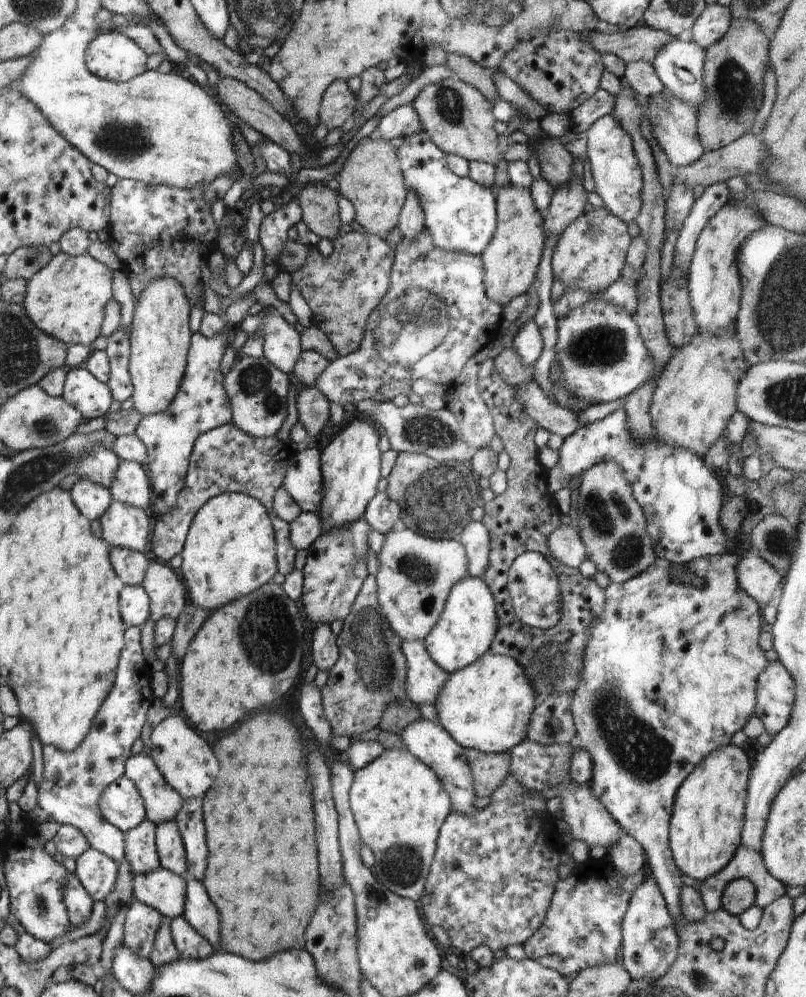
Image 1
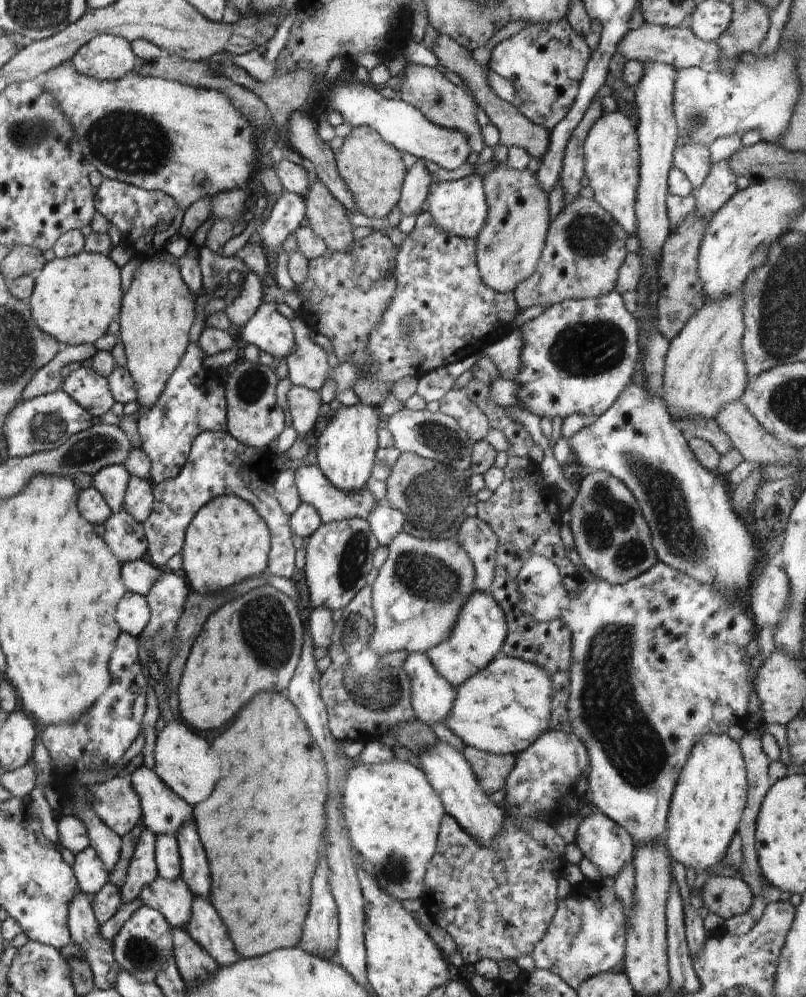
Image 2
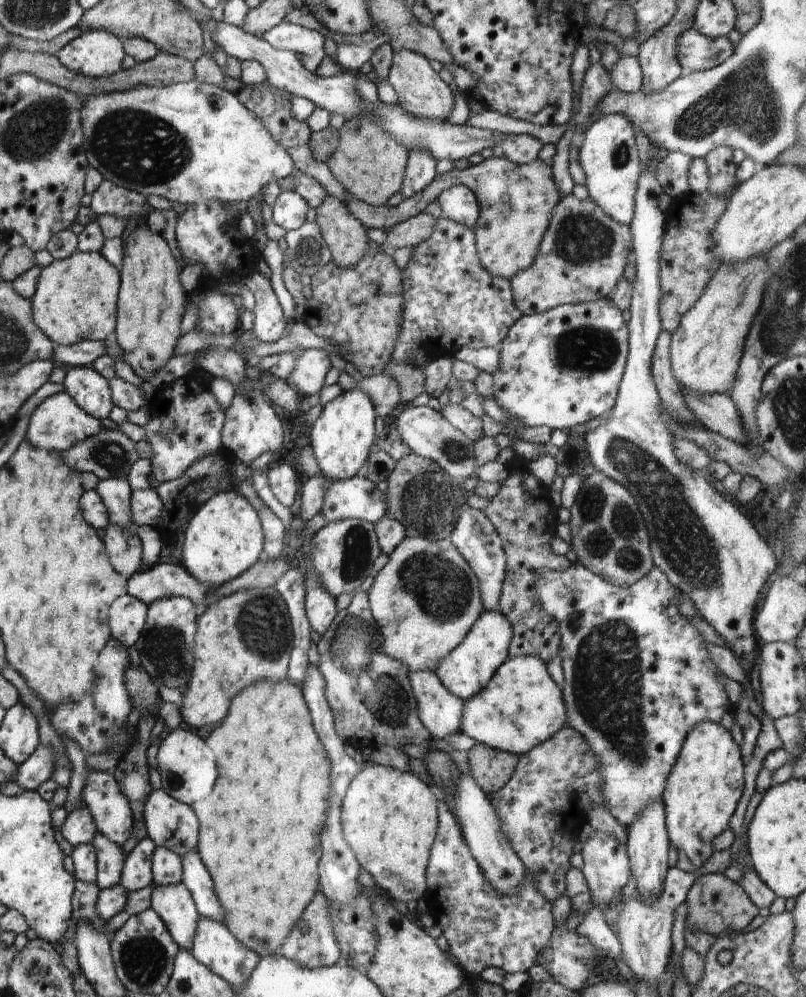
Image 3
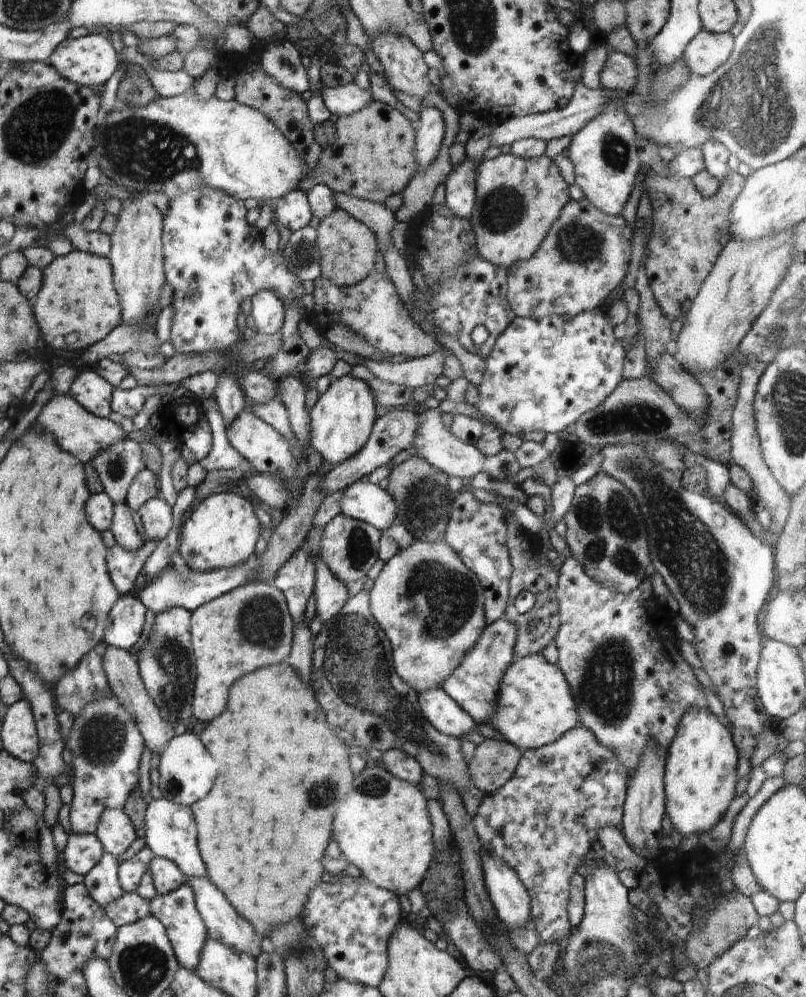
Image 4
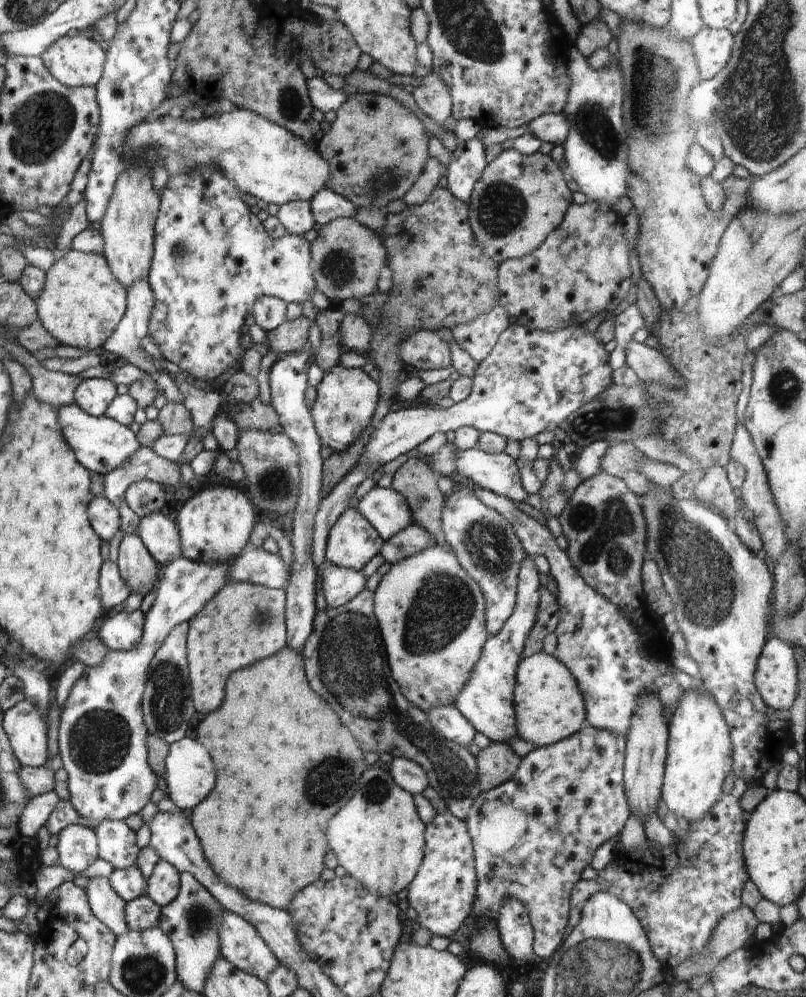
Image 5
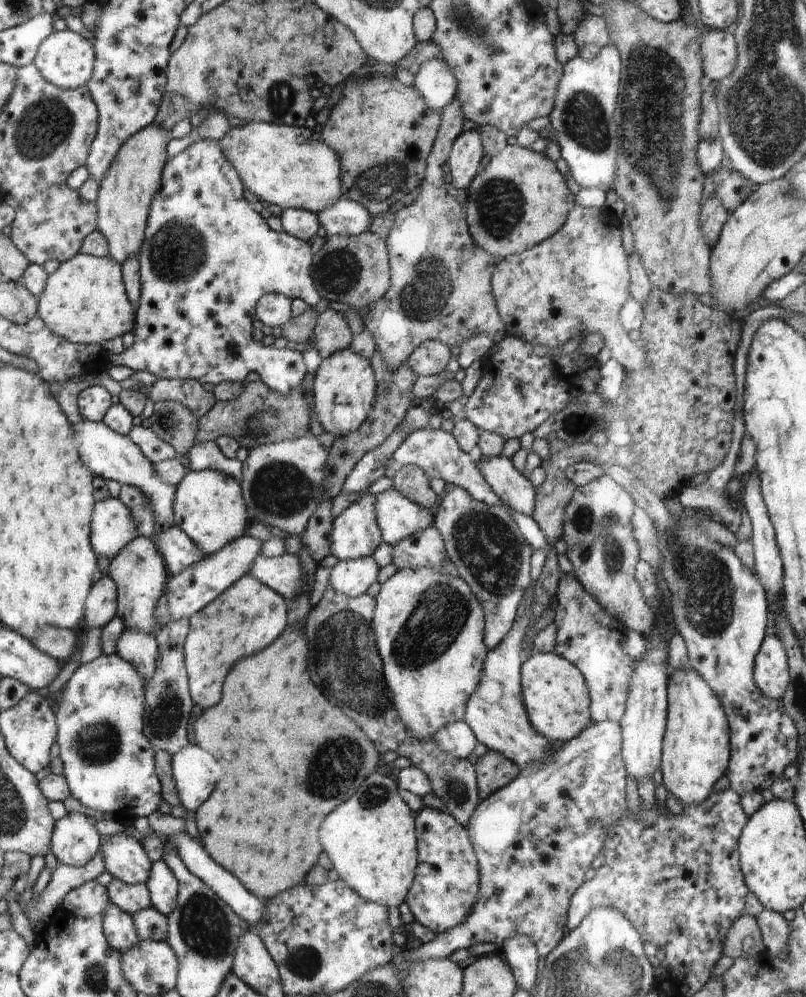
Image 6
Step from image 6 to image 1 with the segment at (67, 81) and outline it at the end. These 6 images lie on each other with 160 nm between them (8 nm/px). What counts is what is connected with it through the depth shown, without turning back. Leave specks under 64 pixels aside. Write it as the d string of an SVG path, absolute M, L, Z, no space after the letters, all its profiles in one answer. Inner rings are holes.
M104 30L86 52L87 68L94 76L125 83L146 72L148 54L123 32Z

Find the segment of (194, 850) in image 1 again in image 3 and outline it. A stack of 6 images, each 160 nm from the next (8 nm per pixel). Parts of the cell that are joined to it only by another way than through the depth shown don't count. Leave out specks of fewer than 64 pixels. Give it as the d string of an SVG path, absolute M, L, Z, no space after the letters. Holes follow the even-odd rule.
M196 851L189 852L181 858L181 863L183 866L181 883L191 892L199 915L224 924L225 912L216 898L212 878L206 866L202 864L200 855Z

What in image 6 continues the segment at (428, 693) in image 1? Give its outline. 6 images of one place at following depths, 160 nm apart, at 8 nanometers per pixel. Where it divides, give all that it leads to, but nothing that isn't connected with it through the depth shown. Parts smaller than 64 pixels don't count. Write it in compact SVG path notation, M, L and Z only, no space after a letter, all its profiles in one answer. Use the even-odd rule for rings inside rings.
M465 721L447 724L438 730L432 738L444 752L459 759L467 759L478 742Z

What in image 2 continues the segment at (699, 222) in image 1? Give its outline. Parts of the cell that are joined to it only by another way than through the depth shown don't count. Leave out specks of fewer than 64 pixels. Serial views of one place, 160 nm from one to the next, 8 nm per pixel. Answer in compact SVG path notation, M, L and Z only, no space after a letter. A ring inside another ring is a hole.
M726 161L711 165L708 176L695 194L695 217L712 216L738 191L737 176Z

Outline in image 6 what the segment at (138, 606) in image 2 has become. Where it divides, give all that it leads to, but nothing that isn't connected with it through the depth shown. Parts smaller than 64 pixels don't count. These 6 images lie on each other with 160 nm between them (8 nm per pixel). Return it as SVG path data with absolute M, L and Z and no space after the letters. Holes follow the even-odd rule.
M124 628L118 639L116 654L130 662L147 684L159 658L155 635L126 631Z

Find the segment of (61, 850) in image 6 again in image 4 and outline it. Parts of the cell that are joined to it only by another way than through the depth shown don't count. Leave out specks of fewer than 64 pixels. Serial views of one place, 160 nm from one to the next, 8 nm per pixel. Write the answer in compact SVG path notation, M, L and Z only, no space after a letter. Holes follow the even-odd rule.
M71 834L64 853L64 866L72 872L86 876L105 855L104 846L95 834Z

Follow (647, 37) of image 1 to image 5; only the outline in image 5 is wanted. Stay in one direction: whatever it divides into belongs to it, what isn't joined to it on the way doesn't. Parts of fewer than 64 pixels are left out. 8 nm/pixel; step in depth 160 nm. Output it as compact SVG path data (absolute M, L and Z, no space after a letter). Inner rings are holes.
M705 25L690 40L701 79L713 78L731 58L734 40L728 29L710 29Z

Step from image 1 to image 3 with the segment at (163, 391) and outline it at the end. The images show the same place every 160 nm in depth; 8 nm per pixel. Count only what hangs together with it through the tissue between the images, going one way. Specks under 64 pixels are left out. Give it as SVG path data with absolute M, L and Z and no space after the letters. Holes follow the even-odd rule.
M131 226L123 234L121 296L115 338L123 350L123 360L144 381L168 362L180 334L182 305L188 294L180 284L180 268L161 233L146 227Z

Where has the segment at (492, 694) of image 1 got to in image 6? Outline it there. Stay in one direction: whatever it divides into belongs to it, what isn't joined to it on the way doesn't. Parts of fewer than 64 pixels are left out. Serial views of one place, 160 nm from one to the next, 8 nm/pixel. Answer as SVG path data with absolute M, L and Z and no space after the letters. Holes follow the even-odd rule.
M533 652L521 664L523 703L532 726L549 741L568 742L592 723L591 698L585 678L575 663L562 655Z

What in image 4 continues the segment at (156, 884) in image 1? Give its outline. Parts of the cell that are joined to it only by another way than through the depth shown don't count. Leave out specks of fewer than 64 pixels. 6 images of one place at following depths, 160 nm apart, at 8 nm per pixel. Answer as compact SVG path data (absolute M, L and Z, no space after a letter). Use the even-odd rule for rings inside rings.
M184 883L173 892L168 892L168 894L164 895L157 894L157 896L154 896L149 901L149 908L151 915L162 922L179 966L186 968L186 970L196 971L196 966L198 966L198 962L200 961L200 954L202 953L208 932L196 909L192 888Z

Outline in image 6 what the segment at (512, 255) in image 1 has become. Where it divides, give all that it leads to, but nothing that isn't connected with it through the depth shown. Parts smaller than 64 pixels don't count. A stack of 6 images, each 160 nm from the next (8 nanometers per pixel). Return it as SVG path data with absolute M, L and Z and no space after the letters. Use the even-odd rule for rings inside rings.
M506 145L467 188L467 223L474 242L501 260L549 239L564 226L567 214L576 204L566 180L546 152Z

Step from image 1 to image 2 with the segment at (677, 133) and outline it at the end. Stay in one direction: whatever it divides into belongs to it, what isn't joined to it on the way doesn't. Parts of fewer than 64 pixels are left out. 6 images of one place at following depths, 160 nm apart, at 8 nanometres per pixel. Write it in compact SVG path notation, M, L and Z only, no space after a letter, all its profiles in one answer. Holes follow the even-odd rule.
M681 142L673 150L673 166L677 166L692 183L694 197L711 169L711 156L707 146Z

